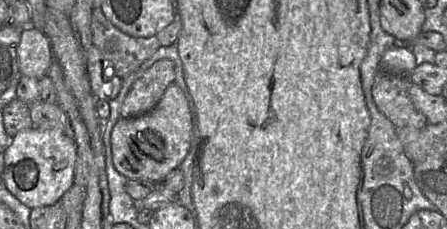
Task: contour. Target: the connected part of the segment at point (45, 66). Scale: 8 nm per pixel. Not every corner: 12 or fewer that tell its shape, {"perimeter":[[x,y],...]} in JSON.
{"perimeter":[[32,25],[17,50],[20,75],[37,79],[53,62],[48,37]]}

